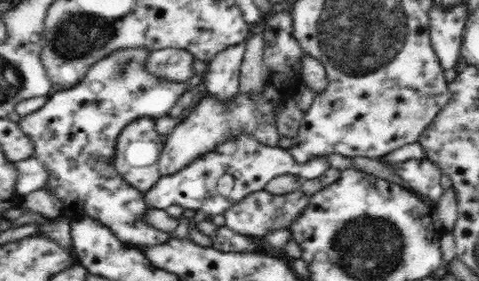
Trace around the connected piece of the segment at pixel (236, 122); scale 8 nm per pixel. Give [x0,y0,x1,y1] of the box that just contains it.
[158,58,303,176]

